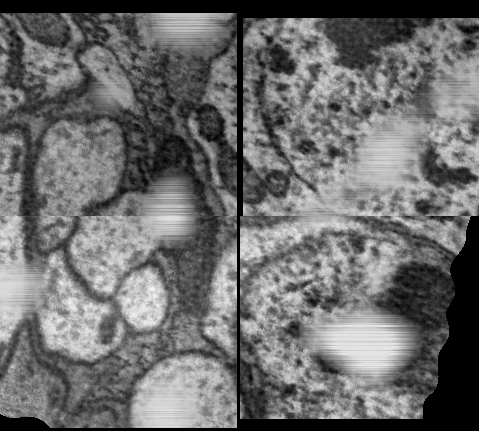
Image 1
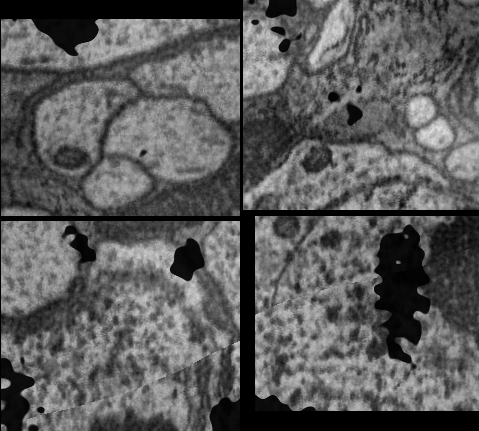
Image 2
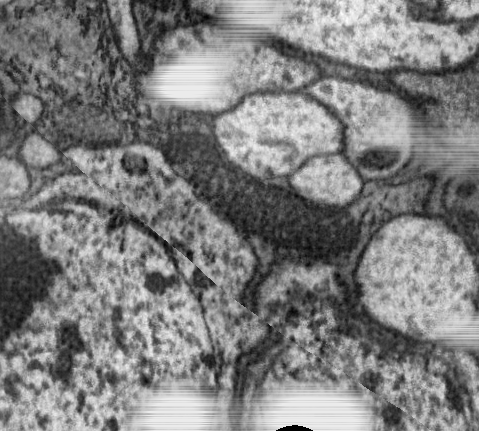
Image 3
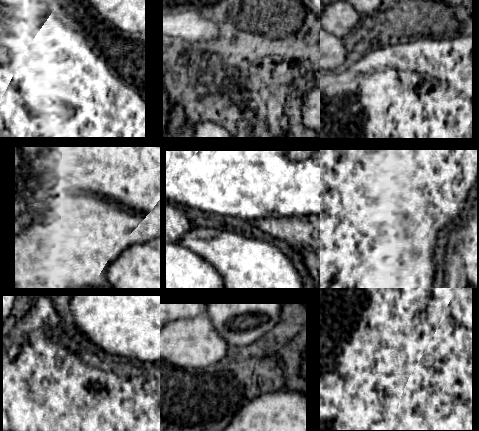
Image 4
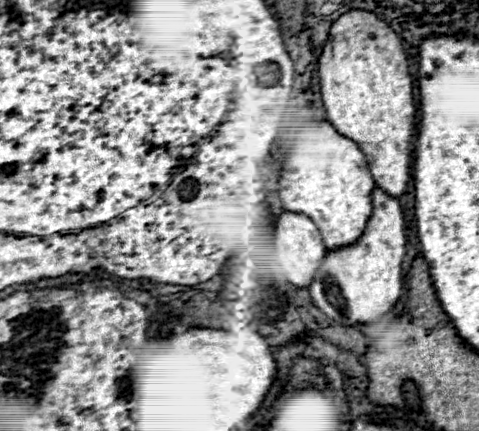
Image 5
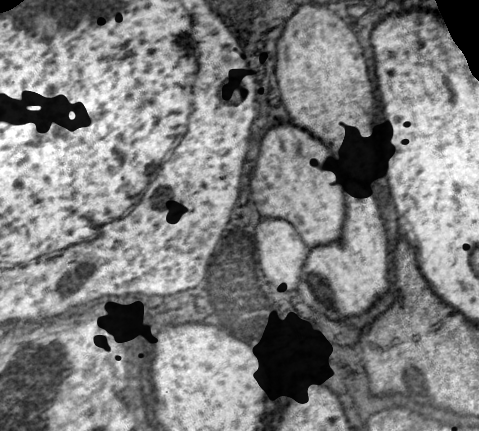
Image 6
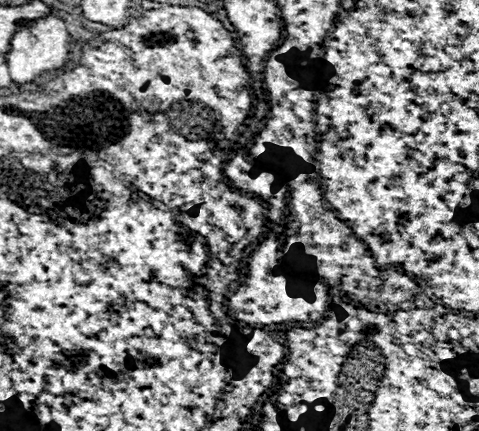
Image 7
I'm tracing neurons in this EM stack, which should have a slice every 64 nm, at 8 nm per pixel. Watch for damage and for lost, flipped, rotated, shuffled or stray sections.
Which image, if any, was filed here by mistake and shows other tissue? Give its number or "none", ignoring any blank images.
7

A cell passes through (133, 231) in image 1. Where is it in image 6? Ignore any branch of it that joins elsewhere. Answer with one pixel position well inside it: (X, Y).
(295, 178)

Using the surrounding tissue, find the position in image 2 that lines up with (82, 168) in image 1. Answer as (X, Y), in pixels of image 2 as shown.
(224, 79)

